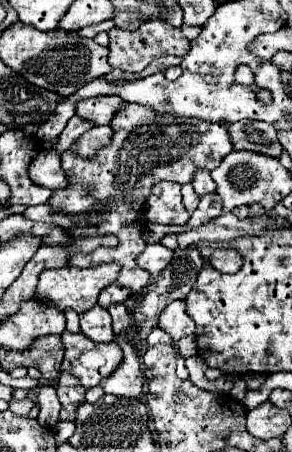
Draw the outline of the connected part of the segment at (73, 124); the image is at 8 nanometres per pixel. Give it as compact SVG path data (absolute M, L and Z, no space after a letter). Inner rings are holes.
M74 115L74 117L68 121L68 125L64 127L64 131L62 131L62 135L60 135L58 143L56 143L56 151L58 151L58 153L64 153L66 149L70 149L70 145L72 145L84 131L88 131L88 129L92 129L92 127L94 127L92 121L86 121L86 119L80 119L78 115Z

